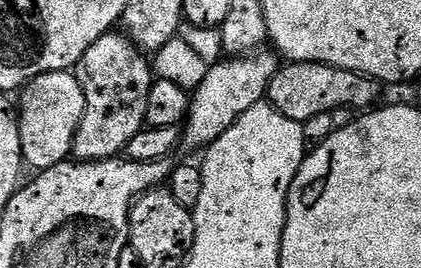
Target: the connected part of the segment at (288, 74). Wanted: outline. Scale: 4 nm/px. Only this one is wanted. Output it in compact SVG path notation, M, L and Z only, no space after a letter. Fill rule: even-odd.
M291 63L278 66L275 77L269 82L267 101L283 117L304 124L319 113L332 115L335 109L353 107L358 113L372 108L381 98L382 84L368 75L339 69L322 63Z

